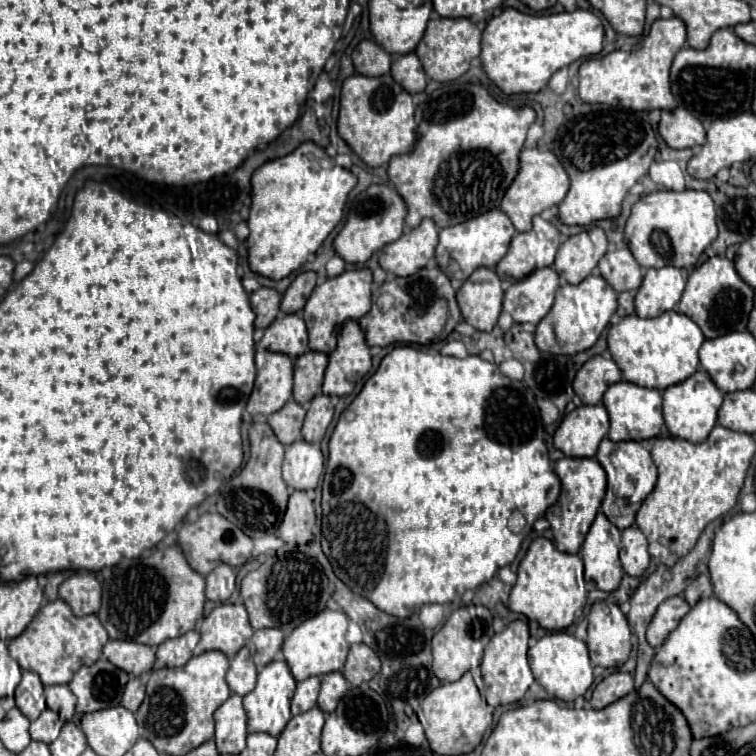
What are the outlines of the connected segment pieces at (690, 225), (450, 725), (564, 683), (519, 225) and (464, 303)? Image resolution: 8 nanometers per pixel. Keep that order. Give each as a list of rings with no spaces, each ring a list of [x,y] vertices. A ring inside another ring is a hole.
[[[656,191],[640,197],[626,221],[624,241],[630,247],[634,259],[642,267],[684,267],[696,265],[704,249],[716,239],[716,209],[706,191]]]
[[[470,673],[454,683],[444,683],[427,694],[421,701],[420,711],[416,712],[422,724],[428,743],[438,755],[464,755],[472,753],[482,741],[484,733],[490,729],[490,721],[480,707],[480,691]]]
[[[568,633],[544,635],[542,639],[538,639],[534,647],[528,649],[528,661],[530,661],[536,681],[548,691],[552,699],[560,699],[566,703],[576,701],[576,697],[582,697],[594,683],[588,647],[584,641],[576,639],[574,635],[568,635]]]
[[[522,149],[520,155],[520,171],[506,191],[502,199],[502,211],[512,219],[514,227],[518,231],[530,231],[532,217],[540,215],[544,209],[550,209],[554,205],[560,205],[570,189],[570,177],[564,171],[562,163],[552,151],[540,151],[540,149]]]
[[[476,269],[458,291],[458,305],[466,323],[478,331],[492,331],[502,313],[504,289],[494,269]]]

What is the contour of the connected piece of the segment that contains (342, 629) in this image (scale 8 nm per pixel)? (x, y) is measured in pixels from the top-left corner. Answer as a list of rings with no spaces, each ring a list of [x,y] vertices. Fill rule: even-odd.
[[[326,609],[318,613],[314,619],[306,619],[306,623],[298,625],[282,645],[282,653],[286,657],[286,663],[294,675],[296,681],[304,681],[312,675],[326,675],[332,671],[342,671],[346,657],[348,657],[348,641],[346,641],[346,629],[348,629],[348,617],[342,611]]]

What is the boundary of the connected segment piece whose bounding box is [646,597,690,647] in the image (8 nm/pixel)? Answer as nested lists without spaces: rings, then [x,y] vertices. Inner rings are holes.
[[[670,597],[670,599],[666,599],[658,607],[658,611],[656,611],[656,615],[654,615],[654,619],[652,619],[652,623],[650,623],[648,631],[646,631],[648,643],[652,647],[660,647],[666,641],[666,637],[678,627],[680,619],[688,611],[690,611],[690,605],[686,603],[684,597]]]

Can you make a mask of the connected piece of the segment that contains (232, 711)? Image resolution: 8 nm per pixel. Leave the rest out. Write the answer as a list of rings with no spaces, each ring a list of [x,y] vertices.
[[[230,695],[214,713],[216,747],[220,753],[238,755],[246,747],[248,719],[240,695]]]

